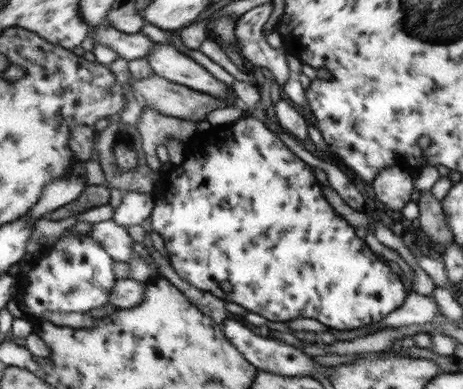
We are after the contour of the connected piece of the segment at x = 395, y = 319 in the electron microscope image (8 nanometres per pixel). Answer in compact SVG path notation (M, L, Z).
M413 289L412 293L408 294L403 307L389 313L384 321L380 322L384 323L382 324L384 328L398 328L403 325L412 325L412 323L422 325L441 314L439 305L432 296L416 293Z

